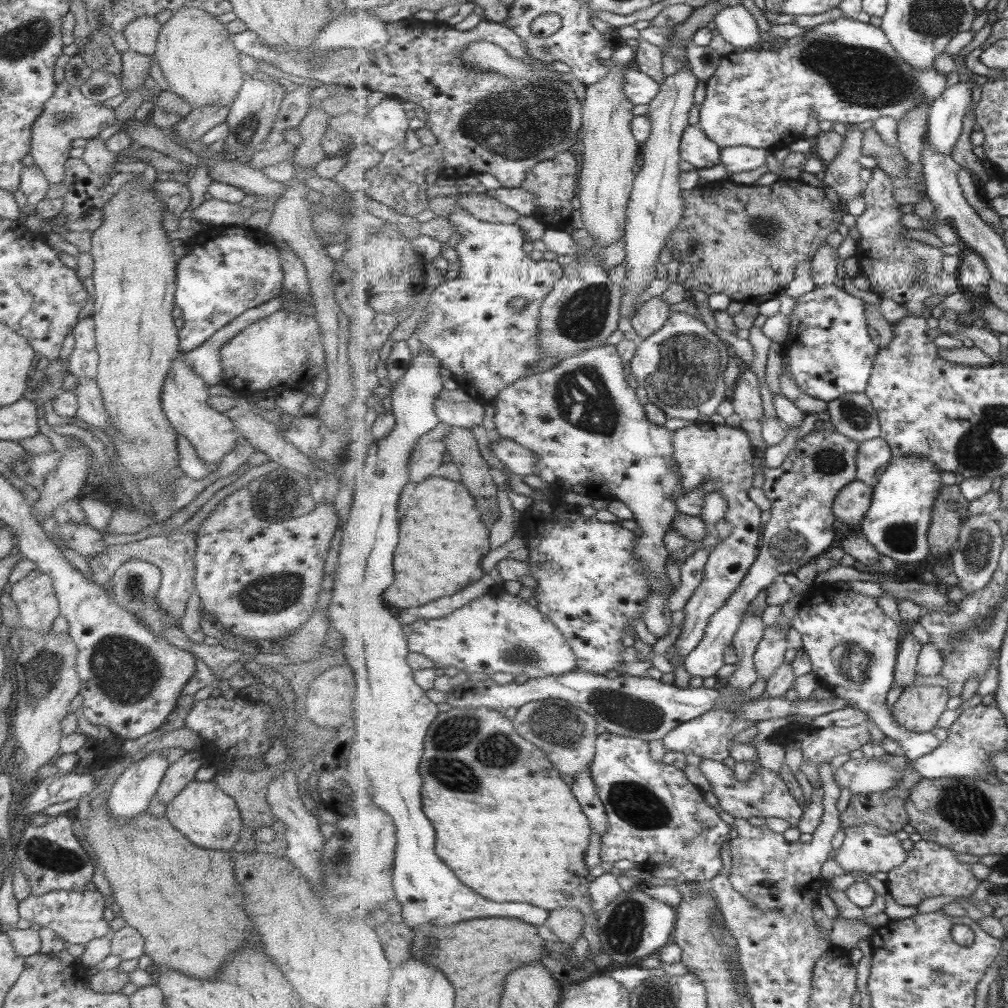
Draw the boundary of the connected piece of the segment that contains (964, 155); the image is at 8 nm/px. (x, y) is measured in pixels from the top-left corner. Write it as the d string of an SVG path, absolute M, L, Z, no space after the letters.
M970 109L965 114L963 120L963 132L959 136L959 140L955 142L953 147L952 157L967 171L970 171L973 178L979 184L985 183L990 179L990 174L981 165L981 161L977 158L977 154L973 152L973 142L971 142L971 132L974 132L972 126L977 124L975 116L975 109Z

